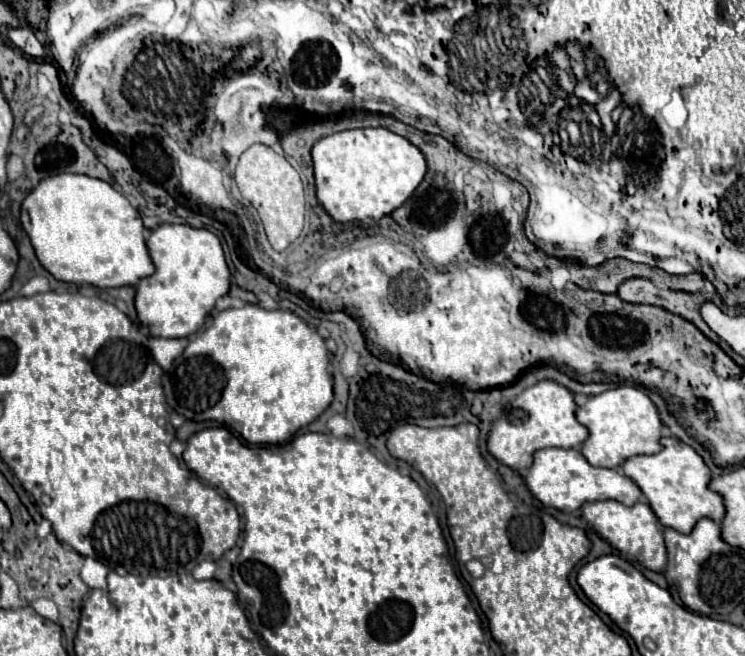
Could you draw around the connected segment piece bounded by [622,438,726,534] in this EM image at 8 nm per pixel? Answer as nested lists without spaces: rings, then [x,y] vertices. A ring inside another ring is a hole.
[[[660,438],[660,444],[662,450],[658,454],[632,456],[622,464],[622,472],[638,484],[642,494],[648,498],[658,522],[682,534],[688,534],[700,518],[710,518],[720,524],[726,512],[724,502],[720,494],[708,488],[710,470],[702,458],[678,438]]]

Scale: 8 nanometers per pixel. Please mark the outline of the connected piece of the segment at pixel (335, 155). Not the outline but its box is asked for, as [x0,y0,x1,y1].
[312,128,426,222]

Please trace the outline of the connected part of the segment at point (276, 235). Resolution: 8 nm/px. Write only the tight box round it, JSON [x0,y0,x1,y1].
[236,144,304,252]

